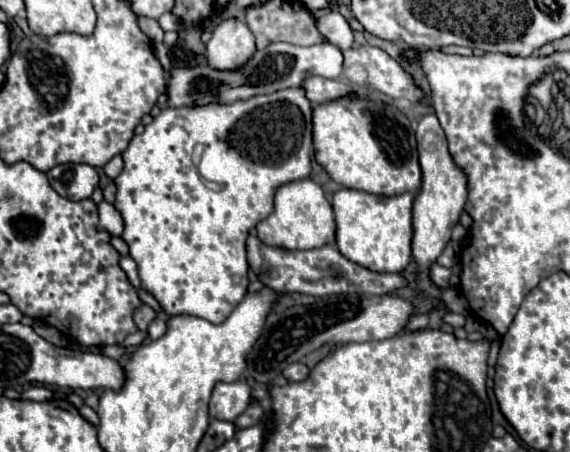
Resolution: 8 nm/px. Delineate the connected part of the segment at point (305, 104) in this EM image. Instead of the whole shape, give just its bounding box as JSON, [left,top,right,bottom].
[114,88,312,322]

